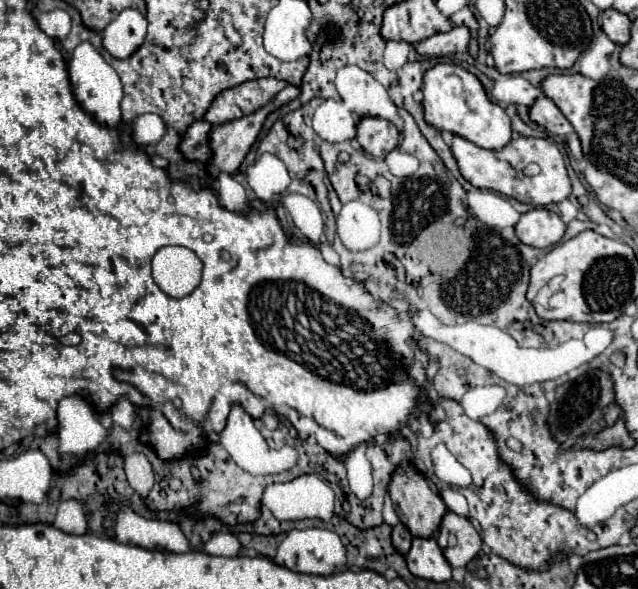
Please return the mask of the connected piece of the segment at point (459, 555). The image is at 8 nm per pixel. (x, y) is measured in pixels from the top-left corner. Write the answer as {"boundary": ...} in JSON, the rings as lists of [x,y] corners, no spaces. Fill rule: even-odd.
{"boundary":[[[448,512],[444,516],[438,536],[436,536],[436,542],[442,548],[446,560],[452,568],[468,566],[468,562],[474,560],[482,550],[482,538],[476,532],[476,528],[472,526],[472,522],[468,518],[454,514],[454,512]],[[450,534],[454,534],[458,538],[458,544],[454,548],[446,546],[446,540]]]}

